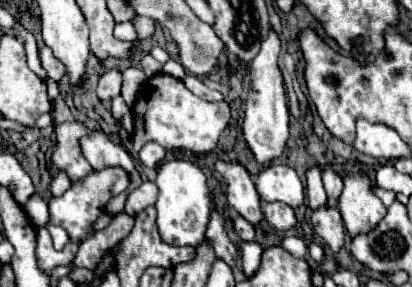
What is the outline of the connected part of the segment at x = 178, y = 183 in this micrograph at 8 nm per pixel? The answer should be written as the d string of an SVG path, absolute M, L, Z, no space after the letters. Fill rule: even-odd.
M173 159L173 161L163 163L157 169L155 183L159 187L155 209L157 209L157 227L161 233L161 239L177 247L201 245L205 239L209 215L211 215L211 199L209 199L209 187L207 187L205 173L191 161Z

